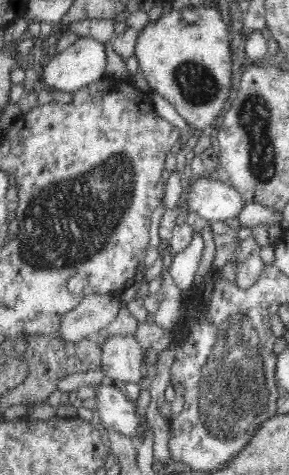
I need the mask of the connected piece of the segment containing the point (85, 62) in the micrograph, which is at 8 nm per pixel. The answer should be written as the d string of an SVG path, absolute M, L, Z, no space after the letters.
M80 37L75 44L68 46L64 52L54 54L54 58L40 71L40 79L37 82L39 90L60 91L66 94L74 93L86 84L101 80L107 75L107 57L105 46L91 37Z

